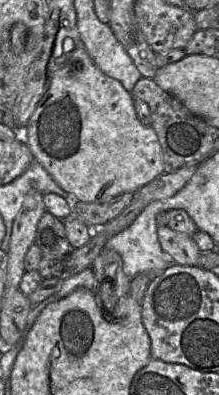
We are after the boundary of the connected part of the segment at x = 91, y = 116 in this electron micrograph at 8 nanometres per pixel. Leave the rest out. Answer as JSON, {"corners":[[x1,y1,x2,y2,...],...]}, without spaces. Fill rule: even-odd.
{"corners":[[76,43,73,50,66,56,66,64,66,66,60,67,53,74,47,91,38,103,26,127,23,130,18,130,21,132,22,138,29,146,34,160,42,165,42,167,58,184,58,186,66,191,73,201,79,201,83,203,104,203,124,193,135,193,140,188,163,174,163,158,159,139,151,126,144,126,139,121,135,111,134,99,131,95,131,92,128,92,118,80,105,75,95,65,86,48,79,48,77,47]]}

